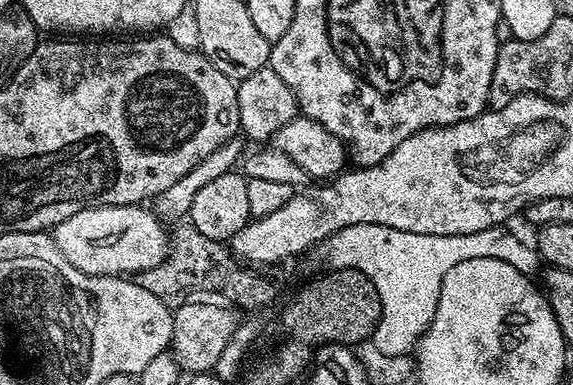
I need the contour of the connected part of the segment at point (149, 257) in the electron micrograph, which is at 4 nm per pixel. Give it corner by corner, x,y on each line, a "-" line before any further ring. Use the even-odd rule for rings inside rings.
118,205
117,207
87,207
71,215
66,221
51,228
52,240
58,249
78,269
87,275
119,275
121,277
140,277
144,272
160,267
168,258
170,246
169,232
164,232
165,224
144,205

